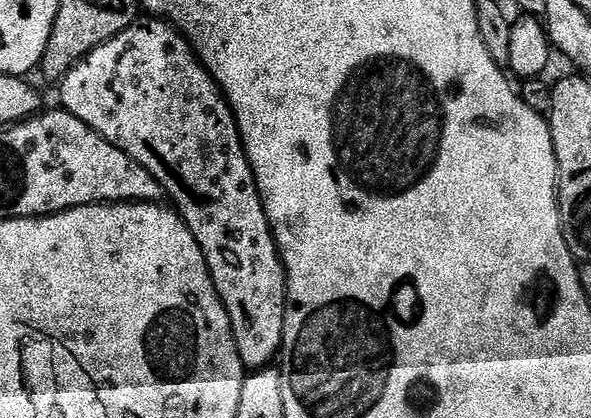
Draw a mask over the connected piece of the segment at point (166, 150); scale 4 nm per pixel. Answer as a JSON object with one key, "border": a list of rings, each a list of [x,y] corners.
{"border":[[[144,20],[132,25],[126,31],[122,31],[114,39],[102,43],[94,51],[90,51],[84,56],[84,60],[73,66],[58,82],[58,88],[60,88],[59,104],[70,115],[82,119],[82,123],[86,123],[86,127],[98,131],[98,135],[102,135],[104,141],[114,143],[114,147],[126,151],[126,155],[130,159],[142,163],[142,167],[146,167],[146,171],[150,171],[150,175],[154,175],[154,179],[158,179],[158,183],[163,187],[170,201],[172,197],[173,203],[171,202],[171,204],[174,206],[175,212],[180,214],[180,218],[186,223],[186,227],[190,227],[198,247],[202,247],[212,282],[228,312],[228,318],[234,331],[234,343],[238,347],[238,355],[242,359],[245,370],[267,369],[277,360],[280,346],[284,344],[284,308],[288,302],[288,280],[284,274],[284,264],[280,258],[276,240],[272,237],[272,224],[268,222],[268,216],[254,179],[254,171],[250,167],[240,132],[236,126],[236,116],[232,114],[232,109],[228,106],[224,94],[220,92],[216,80],[208,74],[208,70],[204,68],[200,58],[193,53],[188,40],[167,21]]]}

